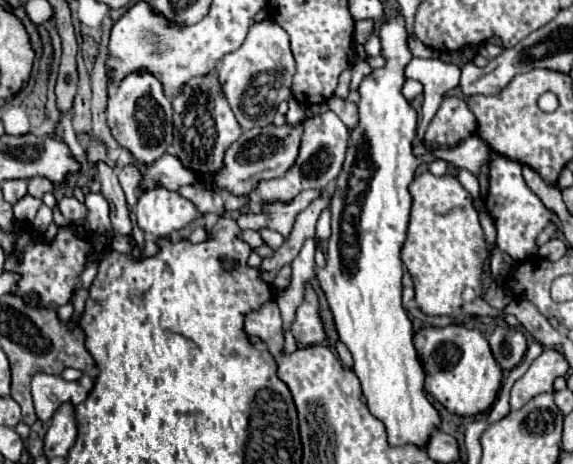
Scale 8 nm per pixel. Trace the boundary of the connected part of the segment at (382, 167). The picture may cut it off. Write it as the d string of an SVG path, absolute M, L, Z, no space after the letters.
M404 16L386 18L380 26L380 56L386 60L382 68L374 68L360 82L360 100L358 100L358 124L350 130L350 142L346 150L346 160L340 176L336 178L336 192L330 202L332 210L332 236L328 238L326 248L326 266L318 272L320 286L328 298L328 304L334 314L334 322L340 334L340 340L352 352L354 372L362 382L364 396L368 400L370 412L384 422L388 432L388 442L392 446L416 444L426 448L428 436L434 432L436 424L440 424L440 416L436 408L428 402L424 392L424 372L420 360L416 356L412 344L412 324L402 308L402 274L404 264L400 258L400 250L406 240L408 216L412 206L412 196L408 192L408 184L414 178L420 156L414 156L412 142L416 138L416 120L418 112L412 104L400 94L406 76L404 68L412 60L412 52L408 46L408 32Z

